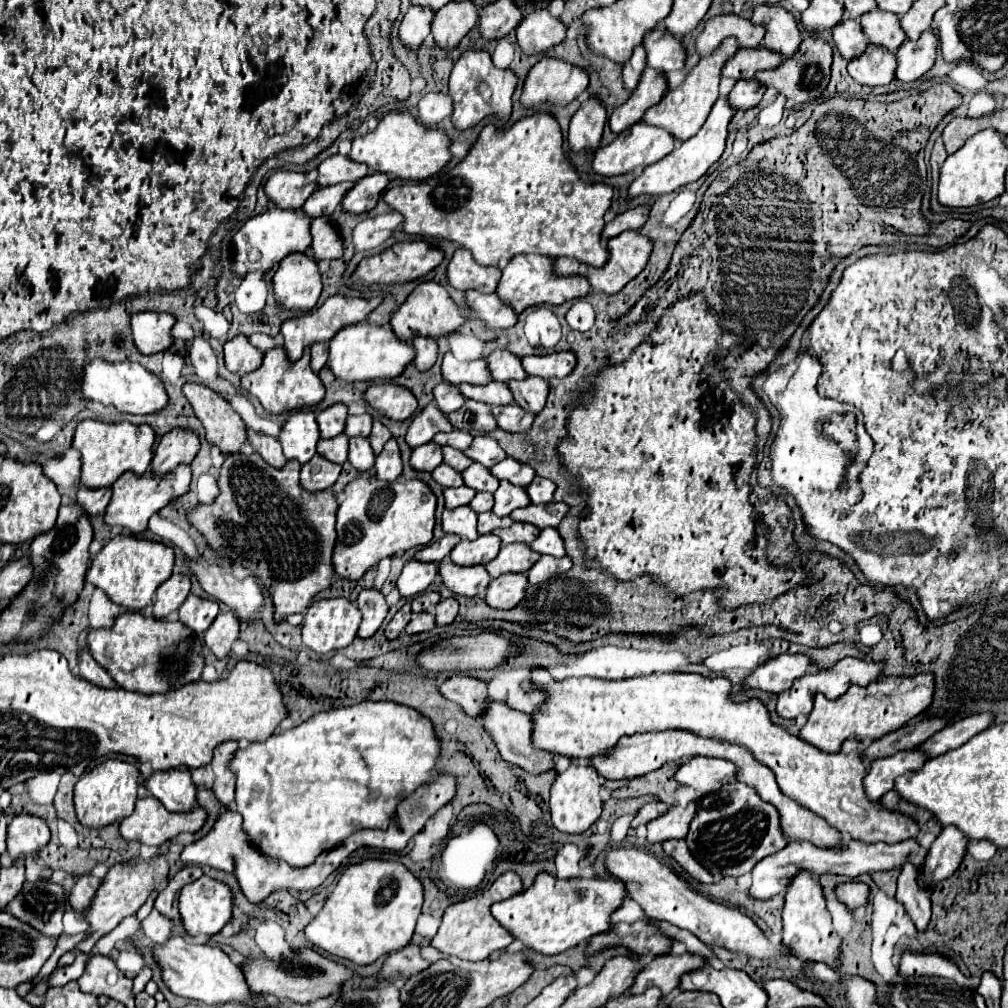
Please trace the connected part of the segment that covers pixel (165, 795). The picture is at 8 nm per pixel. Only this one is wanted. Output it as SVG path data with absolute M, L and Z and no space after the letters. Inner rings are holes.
M172 768L164 772L152 772L146 778L146 788L166 806L166 810L190 812L196 806L198 786L192 782L190 770Z

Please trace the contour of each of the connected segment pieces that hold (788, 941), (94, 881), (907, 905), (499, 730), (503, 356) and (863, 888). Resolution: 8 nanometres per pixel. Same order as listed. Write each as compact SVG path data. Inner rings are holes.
M800 870L796 876L788 880L786 886L786 904L782 912L784 920L784 934L782 942L792 948L792 952L802 962L826 962L834 966L834 960L840 952L840 936L832 926L830 912L826 908L826 898L820 886L820 880L814 878L808 870Z
M84 874L78 878L76 886L72 888L70 892L70 906L76 910L76 912L82 912L86 908L90 908L90 902L92 898L96 896L98 888L100 888L102 880L92 876L92 874Z
M904 864L900 878L898 878L898 892L896 900L904 906L906 914L912 918L918 932L926 932L930 922L930 892L928 888L920 888L918 882L918 868L912 868L912 864Z
M488 700L486 702L486 710L480 714L478 720L482 722L482 726L486 728L486 732L496 742L496 746L498 746L498 750L500 750L500 754L502 754L504 760L508 760L512 764L518 764L520 768L524 768L526 772L532 772L532 774L540 774L544 770L554 768L552 754L550 752L544 752L544 750L534 750L534 746L532 746L532 740L530 740L532 722L530 722L530 716L528 714L514 710L508 704L504 704L504 702Z
M494 350L488 358L488 368L492 374L492 380L508 382L508 380L524 380L528 374L524 372L522 358L518 358L510 350Z
M842 882L836 886L836 896L854 912L868 904L870 888L864 882Z

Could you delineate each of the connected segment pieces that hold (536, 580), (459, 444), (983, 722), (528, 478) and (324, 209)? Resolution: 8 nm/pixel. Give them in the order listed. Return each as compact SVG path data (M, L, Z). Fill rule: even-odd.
M542 556L530 570L528 570L528 582L530 584L540 584L550 580L556 574L564 574L572 568L572 558L554 558L554 556Z
M464 430L440 432L440 434L434 436L434 442L438 442L440 446L444 446L444 444L452 444L454 448L460 448L460 450L468 448L468 446L472 444L472 440L474 440L474 436L472 436L470 432L464 432Z
M966 716L942 730L938 730L934 736L930 736L924 744L918 746L920 752L924 752L928 758L934 758L936 754L944 754L948 750L954 750L968 742L972 736L982 732L992 724L992 716Z
M506 458L506 460L502 460L500 464L494 464L494 468L490 470L498 480L508 480L508 482L512 482L512 484L516 484L516 486L528 486L532 480L534 480L534 476L536 476L536 472L532 470L532 466L530 464L522 464L522 462L518 462L518 460L514 460L514 458Z
M334 184L328 188L318 188L302 206L304 214L310 218L330 216L336 210L336 206L342 202L348 188L352 188L352 184Z

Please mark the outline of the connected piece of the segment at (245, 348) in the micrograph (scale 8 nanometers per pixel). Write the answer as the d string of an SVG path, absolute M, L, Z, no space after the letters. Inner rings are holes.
M234 336L232 340L226 342L224 346L224 360L226 368L236 374L248 374L260 368L262 364L262 352L254 348L246 336Z

